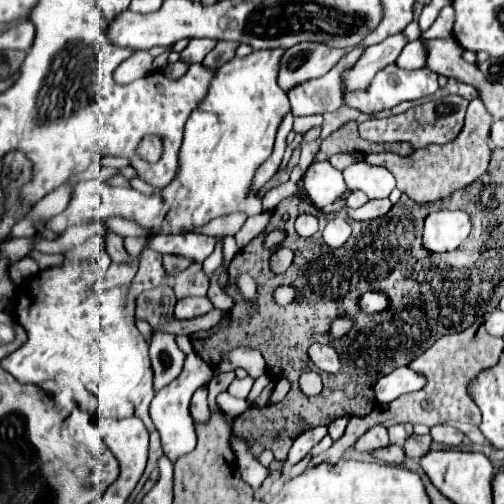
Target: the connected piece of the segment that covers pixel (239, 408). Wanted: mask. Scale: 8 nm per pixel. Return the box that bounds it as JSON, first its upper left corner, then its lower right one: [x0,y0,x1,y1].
[216,391,249,415]

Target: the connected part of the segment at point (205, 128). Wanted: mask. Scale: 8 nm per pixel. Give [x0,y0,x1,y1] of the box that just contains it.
[63,49,291,235]

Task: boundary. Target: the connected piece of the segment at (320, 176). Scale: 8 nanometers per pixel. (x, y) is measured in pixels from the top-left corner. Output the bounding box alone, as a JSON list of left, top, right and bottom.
[301,161,345,207]

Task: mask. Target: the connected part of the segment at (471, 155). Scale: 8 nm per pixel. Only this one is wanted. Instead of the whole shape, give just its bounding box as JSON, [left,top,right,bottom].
[365,98,491,203]

